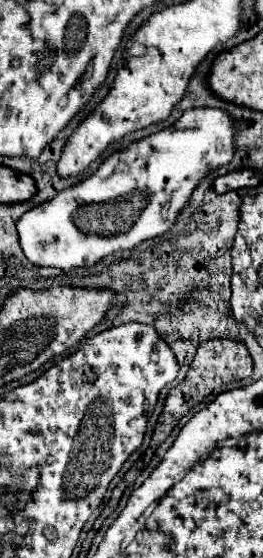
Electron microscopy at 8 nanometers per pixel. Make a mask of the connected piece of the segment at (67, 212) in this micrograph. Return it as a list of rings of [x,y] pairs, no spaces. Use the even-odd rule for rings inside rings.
[[[199,107],[185,111],[173,127],[111,153],[87,179],[23,213],[17,231],[25,257],[39,267],[69,271],[165,233],[189,203],[197,183],[213,167],[233,159],[235,137],[235,121],[225,111]]]

